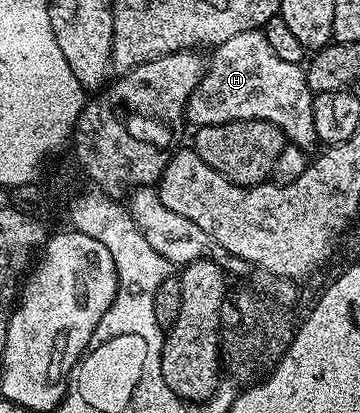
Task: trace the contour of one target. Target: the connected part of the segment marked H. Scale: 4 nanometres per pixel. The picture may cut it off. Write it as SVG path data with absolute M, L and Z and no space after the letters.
M262 29L241 32L237 36L229 36L229 40L220 42L210 51L205 62L205 69L197 88L187 101L185 118L192 127L212 126L213 124L225 124L237 120L265 120L274 126L280 126L283 137L290 145L299 146L302 150L310 151L311 145L319 142L317 128L313 128L313 100L315 94L307 84L307 76L304 67L298 62L281 60L277 52L265 40Z

